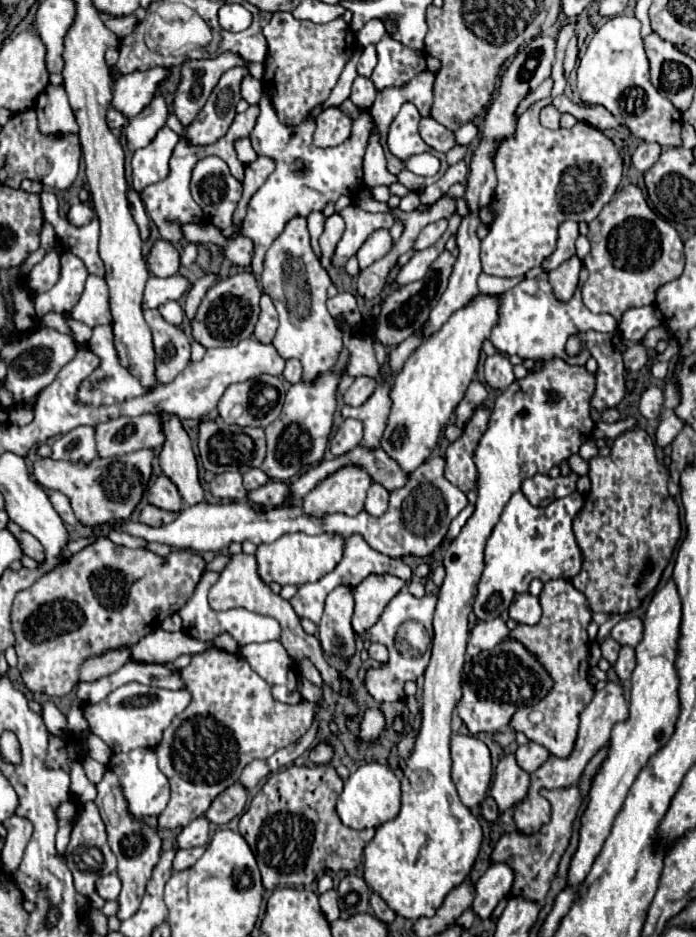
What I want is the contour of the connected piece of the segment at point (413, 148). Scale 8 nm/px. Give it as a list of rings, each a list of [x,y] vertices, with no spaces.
[[[407,102],[403,104],[401,112],[397,114],[397,118],[389,128],[389,138],[387,138],[389,150],[393,156],[397,156],[403,162],[407,162],[415,154],[423,154],[431,150],[431,146],[427,146],[419,134],[419,122],[421,116],[417,108]]]

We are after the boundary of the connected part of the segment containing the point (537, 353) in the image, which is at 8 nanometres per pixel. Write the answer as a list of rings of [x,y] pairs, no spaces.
[[[583,268],[579,276],[579,286],[569,302],[561,302],[555,298],[553,288],[548,280],[548,274],[543,272],[543,276],[526,278],[517,284],[513,290],[505,292],[501,298],[501,308],[499,308],[499,324],[491,332],[491,342],[497,348],[497,352],[505,356],[521,356],[521,358],[541,358],[541,360],[551,360],[551,358],[561,358],[571,366],[585,366],[587,358],[591,356],[587,350],[583,350],[579,356],[569,358],[565,354],[565,342],[571,334],[577,334],[581,330],[597,330],[597,332],[615,332],[617,322],[609,314],[593,314],[581,300],[581,284],[587,278],[587,270]]]

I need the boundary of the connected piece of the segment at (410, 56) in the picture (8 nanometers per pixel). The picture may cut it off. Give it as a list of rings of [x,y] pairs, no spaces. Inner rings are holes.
[[[385,34],[385,38],[377,44],[377,58],[379,62],[371,74],[377,88],[403,86],[415,74],[425,70],[425,54],[395,42],[389,34]]]

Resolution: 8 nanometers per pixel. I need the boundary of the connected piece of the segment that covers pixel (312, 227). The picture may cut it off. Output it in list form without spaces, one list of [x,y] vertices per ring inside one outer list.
[[[311,212],[311,216],[307,218],[307,228],[309,228],[309,234],[311,234],[311,246],[313,246],[313,252],[317,256],[321,256],[321,250],[319,250],[319,236],[323,232],[323,222],[325,222],[325,216],[321,212]]]

